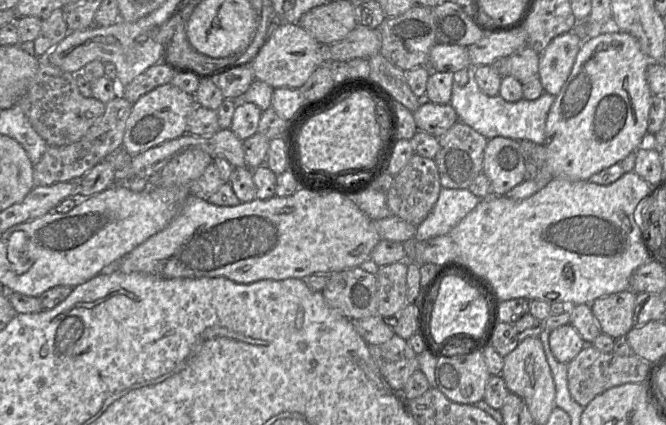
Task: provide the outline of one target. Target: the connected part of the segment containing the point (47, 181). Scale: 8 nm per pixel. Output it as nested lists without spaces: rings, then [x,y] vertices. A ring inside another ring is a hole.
[[[121,94],[109,101],[104,114],[77,142],[64,146],[49,146],[40,161],[33,166],[35,186],[49,186],[58,182],[78,181],[107,155],[122,147],[126,123],[133,104]]]

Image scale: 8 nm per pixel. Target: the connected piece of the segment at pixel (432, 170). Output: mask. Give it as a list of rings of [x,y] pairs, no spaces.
[[[414,153],[402,170],[394,176],[393,182],[386,192],[387,205],[392,215],[418,226],[432,211],[441,188],[435,160]]]

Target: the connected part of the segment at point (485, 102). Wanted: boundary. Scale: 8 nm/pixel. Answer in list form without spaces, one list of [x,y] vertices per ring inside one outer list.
[[[468,66],[468,81],[464,86],[453,80],[450,105],[454,108],[459,121],[469,125],[485,138],[492,139],[498,136],[514,140],[530,140],[535,144],[543,145],[545,126],[548,112],[555,101],[555,96],[544,92],[536,100],[524,98],[516,102],[508,102],[499,94],[486,95],[475,80],[475,67]]]

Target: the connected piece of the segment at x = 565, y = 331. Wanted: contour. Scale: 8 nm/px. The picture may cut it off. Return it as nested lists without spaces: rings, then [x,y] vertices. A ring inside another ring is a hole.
[[[566,324],[550,332],[549,345],[556,359],[568,364],[587,344],[571,324]]]

